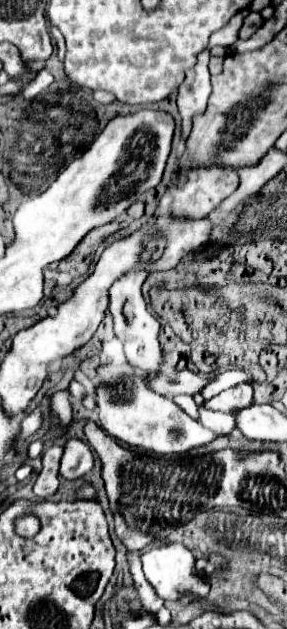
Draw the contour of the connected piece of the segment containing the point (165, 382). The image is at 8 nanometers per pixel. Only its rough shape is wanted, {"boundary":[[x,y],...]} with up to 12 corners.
{"boundary":[[189,369],[159,371],[145,381],[165,397],[195,395],[209,383]]}

